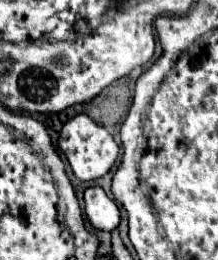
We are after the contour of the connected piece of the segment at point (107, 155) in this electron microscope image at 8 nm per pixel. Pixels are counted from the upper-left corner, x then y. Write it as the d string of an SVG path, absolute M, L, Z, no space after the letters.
M77 114L63 126L57 144L59 144L59 150L65 154L69 166L73 170L73 176L81 182L93 182L93 180L105 176L113 168L113 164L119 156L119 146L113 140L113 136L103 126L97 126L85 114Z

